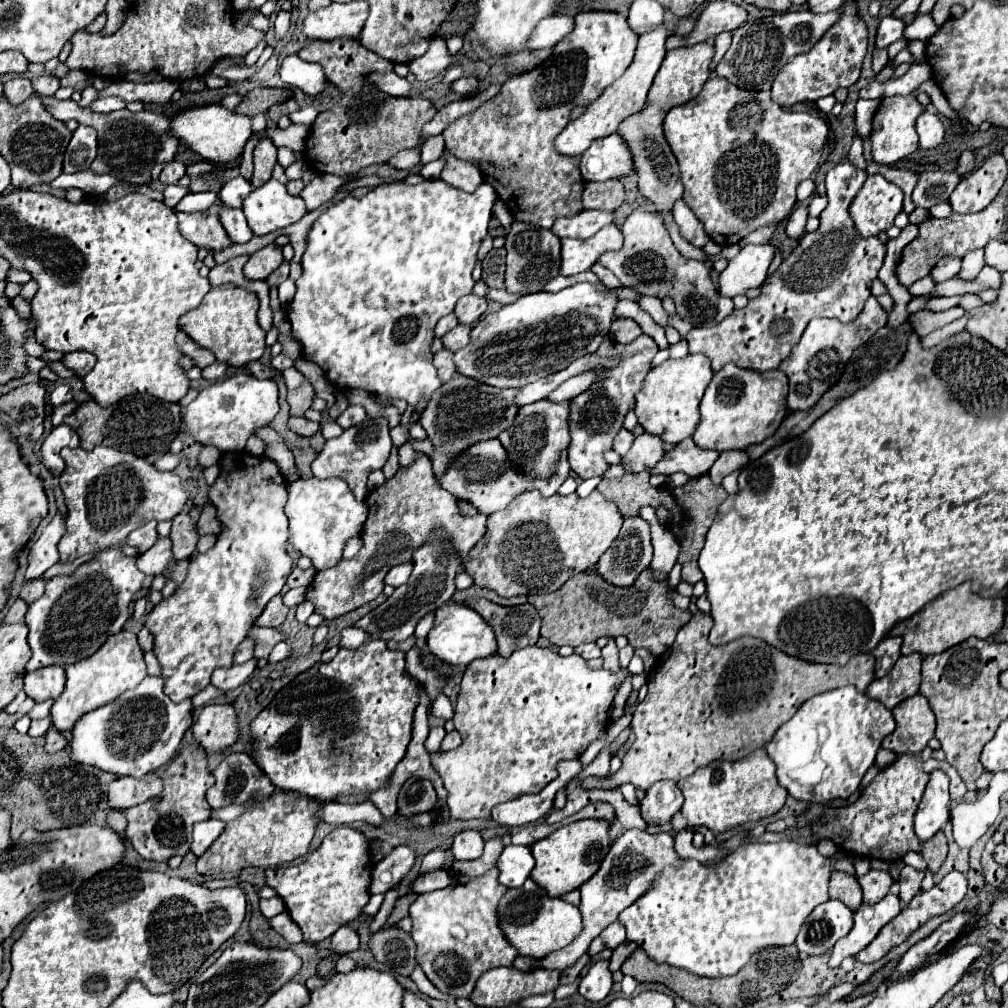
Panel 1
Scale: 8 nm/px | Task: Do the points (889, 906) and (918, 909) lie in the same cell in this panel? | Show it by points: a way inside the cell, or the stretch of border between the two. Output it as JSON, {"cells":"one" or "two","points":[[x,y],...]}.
{"cells":"two","points":[[855,957],[859,952],[862,952],[867,946],[871,945],[871,942],[880,933],[881,928],[892,922],[901,913],[903,906]]}

